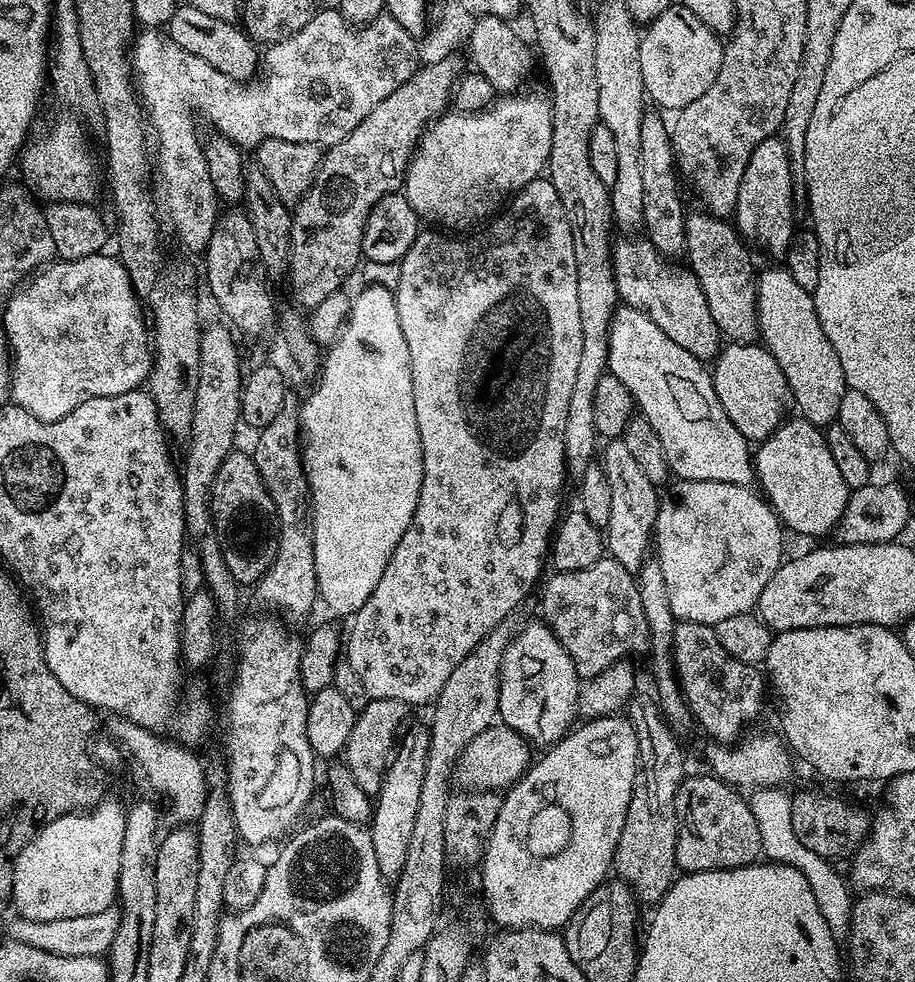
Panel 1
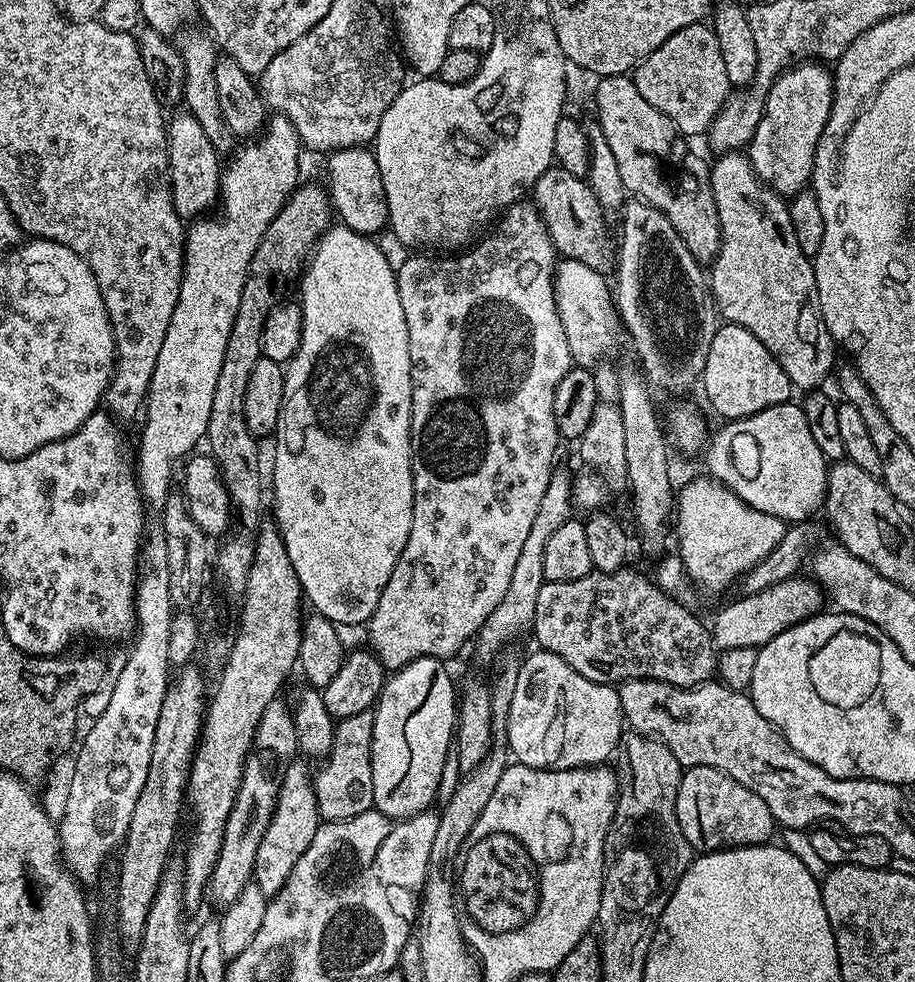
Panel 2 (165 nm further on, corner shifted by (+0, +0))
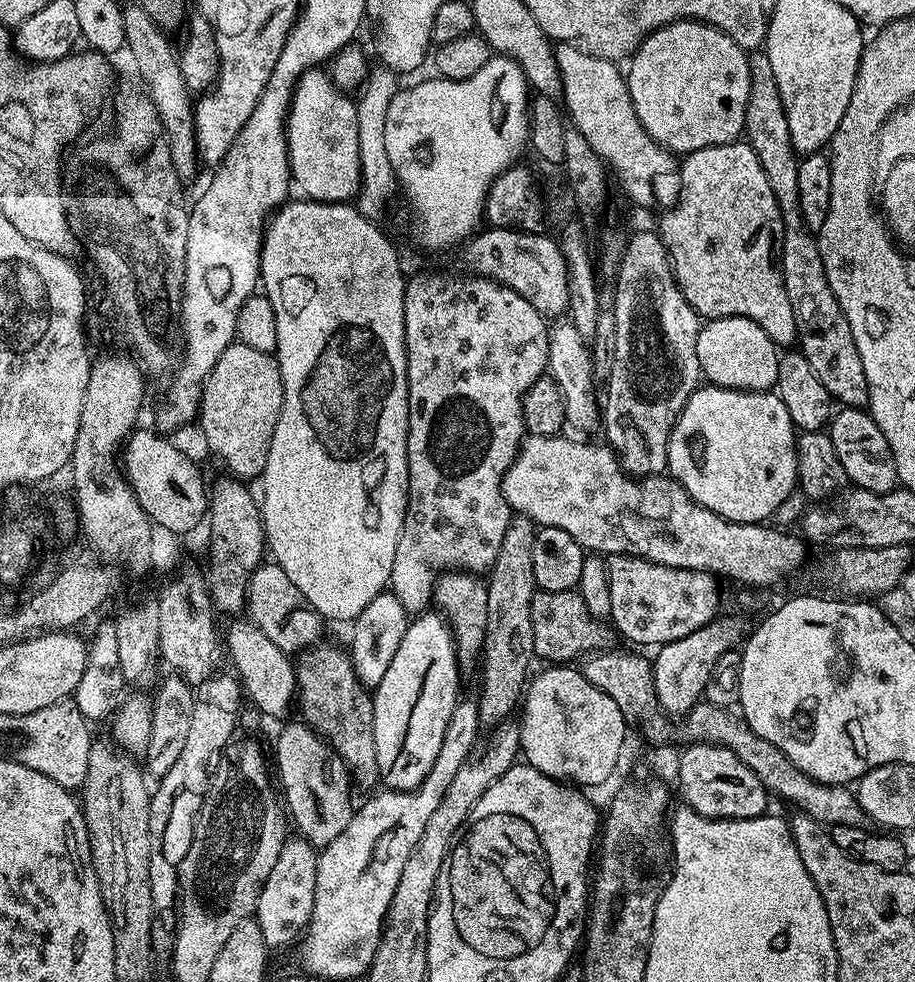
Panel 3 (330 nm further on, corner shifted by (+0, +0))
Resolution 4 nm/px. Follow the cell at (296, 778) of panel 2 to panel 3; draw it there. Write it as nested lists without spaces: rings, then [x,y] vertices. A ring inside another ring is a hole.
[[[285,839],[278,862],[274,862],[274,870],[270,870],[270,878],[266,878],[256,903],[254,919],[262,930],[262,938],[272,950],[284,948],[287,944],[295,945],[301,939],[314,910],[318,852],[307,840],[295,839]]]

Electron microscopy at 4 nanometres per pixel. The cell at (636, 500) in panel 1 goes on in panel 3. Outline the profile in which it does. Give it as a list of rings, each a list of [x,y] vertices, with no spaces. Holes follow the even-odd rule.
[[[560,318],[555,321],[548,329],[548,367],[546,369],[547,375],[552,377],[554,383],[558,386],[558,390],[562,390],[562,398],[564,399],[564,423],[570,429],[573,428],[573,433],[576,434],[584,434],[580,432],[588,432],[591,430],[592,427],[599,425],[602,420],[602,404],[601,401],[598,399],[596,400],[596,387],[598,387],[598,381],[595,376],[592,374],[592,354],[589,348],[589,345],[586,341],[582,338],[582,334],[578,334],[578,330],[576,327],[573,326],[571,319],[568,318]]]

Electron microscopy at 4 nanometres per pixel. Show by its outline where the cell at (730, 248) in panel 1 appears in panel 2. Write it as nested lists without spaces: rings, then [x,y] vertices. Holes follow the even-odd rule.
[[[631,75],[605,76],[597,79],[596,83],[596,116],[595,119],[600,125],[602,134],[606,134],[606,142],[610,142],[610,151],[614,154],[614,159],[618,162],[618,174],[622,174],[622,182],[629,193],[635,194],[639,199],[647,204],[652,204],[666,218],[670,218],[670,226],[678,230],[678,238],[686,242],[686,250],[701,265],[711,265],[716,259],[716,253],[720,251],[720,215],[718,206],[714,202],[712,193],[712,178],[709,165],[704,165],[704,160],[694,153],[688,152],[688,148],[683,139],[678,135],[674,122],[662,114],[662,110],[654,110],[642,94],[638,94],[638,86]],[[659,160],[672,160],[676,167],[676,173],[672,177],[662,176],[660,172]]]

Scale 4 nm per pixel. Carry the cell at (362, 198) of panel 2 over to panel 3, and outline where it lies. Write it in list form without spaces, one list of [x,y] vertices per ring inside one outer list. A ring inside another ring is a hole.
[[[324,70],[303,72],[300,81],[296,84],[296,93],[292,95],[292,108],[288,112],[288,161],[292,167],[292,178],[295,187],[301,188],[303,195],[310,200],[319,200],[321,204],[343,204],[351,201],[360,191],[360,151],[358,150],[358,114],[356,113],[356,100],[347,91],[341,90],[332,79],[331,75]]]

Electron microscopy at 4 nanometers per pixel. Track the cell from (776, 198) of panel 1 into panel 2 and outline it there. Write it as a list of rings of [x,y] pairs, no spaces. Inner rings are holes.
[[[797,62],[777,76],[764,100],[764,113],[758,122],[758,130],[754,130],[754,138],[746,149],[747,158],[760,181],[785,198],[805,191],[812,179],[814,150],[818,146],[818,138],[822,138],[822,126],[826,126],[826,118],[830,118],[832,101],[832,72],[824,68],[827,67],[820,62]]]

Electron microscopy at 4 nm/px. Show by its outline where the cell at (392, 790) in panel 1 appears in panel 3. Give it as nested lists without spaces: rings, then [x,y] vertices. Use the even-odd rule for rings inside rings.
[[[428,610],[423,614],[417,615],[409,623],[406,634],[402,634],[402,643],[398,646],[398,654],[394,654],[394,662],[390,662],[382,682],[378,682],[378,686],[372,692],[372,705],[374,706],[374,754],[378,758],[379,779],[382,781],[382,784],[384,780],[383,787],[385,789],[394,792],[413,792],[424,781],[426,774],[430,774],[430,770],[434,766],[434,758],[438,758],[438,750],[442,750],[442,738],[446,734],[446,726],[450,722],[450,714],[454,714],[458,697],[461,695],[461,693],[459,694],[460,683],[462,683],[462,677],[460,675],[460,667],[456,661],[456,644],[452,640],[451,628],[448,627],[444,617],[435,611]]]

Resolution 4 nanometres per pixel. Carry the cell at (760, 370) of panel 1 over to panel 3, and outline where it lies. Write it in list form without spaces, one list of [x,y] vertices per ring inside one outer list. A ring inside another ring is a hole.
[[[727,316],[709,320],[698,334],[698,362],[701,377],[717,388],[733,388],[739,392],[766,392],[775,389],[778,378],[778,346],[754,322],[745,316]]]

